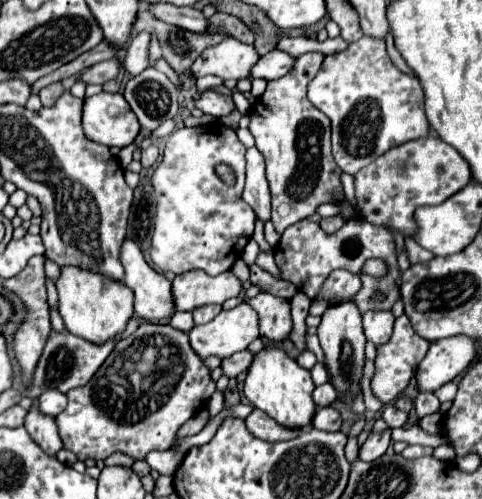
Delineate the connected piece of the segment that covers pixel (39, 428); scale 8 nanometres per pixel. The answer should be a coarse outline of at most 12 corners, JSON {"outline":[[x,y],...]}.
{"outline":[[37,398],[25,430],[49,454],[63,448],[55,418],[39,410]]}

